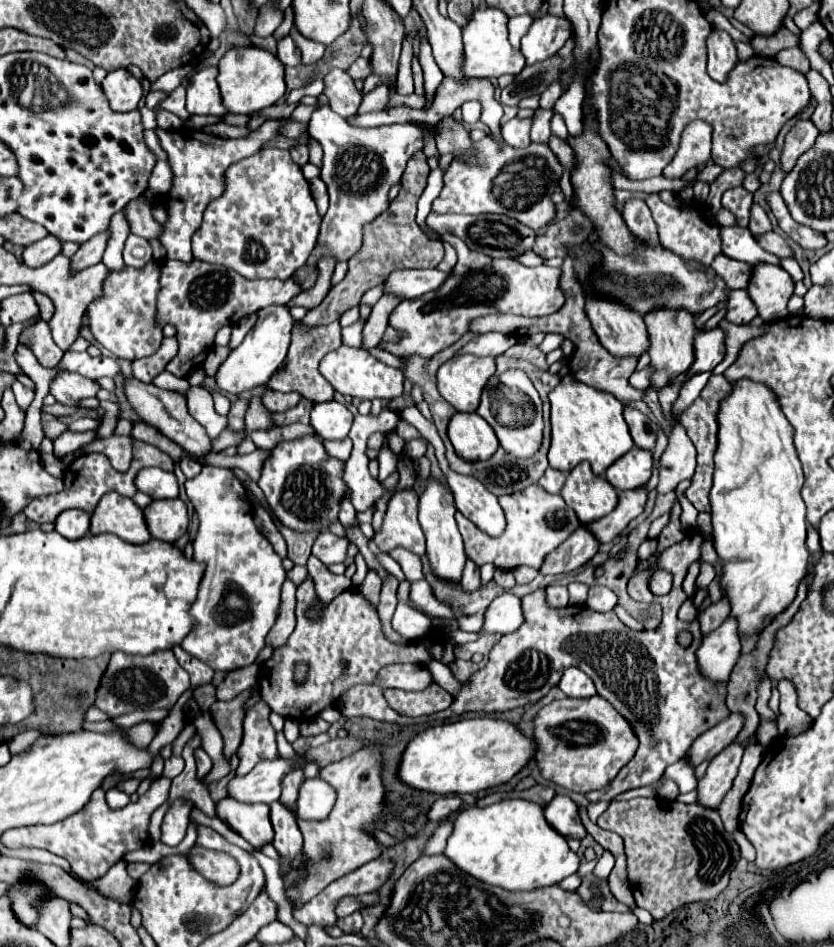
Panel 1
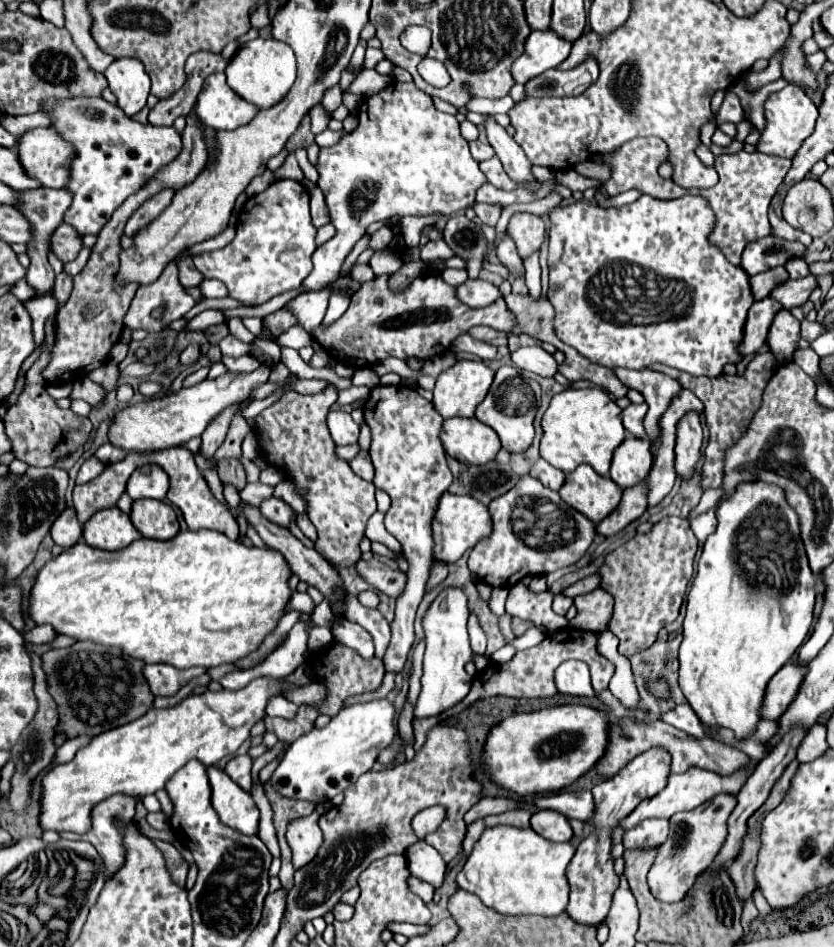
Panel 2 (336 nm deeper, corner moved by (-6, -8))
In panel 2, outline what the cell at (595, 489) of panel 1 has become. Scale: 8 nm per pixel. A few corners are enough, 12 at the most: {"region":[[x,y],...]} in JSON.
{"region":[[589,465],[567,475],[559,495],[597,525],[623,489]]}

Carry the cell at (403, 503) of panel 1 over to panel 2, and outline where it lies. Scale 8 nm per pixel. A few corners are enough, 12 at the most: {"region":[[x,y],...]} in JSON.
{"region":[[407,385],[371,389],[375,487],[409,564],[385,669],[415,643],[429,525],[453,483],[443,417]]}

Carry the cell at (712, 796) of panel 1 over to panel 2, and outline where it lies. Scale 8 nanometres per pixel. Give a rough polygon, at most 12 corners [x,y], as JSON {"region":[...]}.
{"region":[[719,793],[671,817],[649,869],[675,903],[713,863],[737,797]]}

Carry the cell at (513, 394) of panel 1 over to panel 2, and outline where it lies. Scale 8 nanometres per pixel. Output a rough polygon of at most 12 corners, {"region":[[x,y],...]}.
{"region":[[505,365],[475,417],[503,449],[525,453],[535,437],[541,385]]}

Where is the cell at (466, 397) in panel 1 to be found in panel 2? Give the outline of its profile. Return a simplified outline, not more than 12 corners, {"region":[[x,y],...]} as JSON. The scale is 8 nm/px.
{"region":[[457,361],[437,377],[435,411],[443,419],[473,417],[493,369]]}

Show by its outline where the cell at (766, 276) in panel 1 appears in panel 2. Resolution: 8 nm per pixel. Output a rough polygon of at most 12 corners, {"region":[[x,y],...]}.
{"region":[[789,309],[773,319],[767,337],[777,363],[793,359],[799,319]]}

